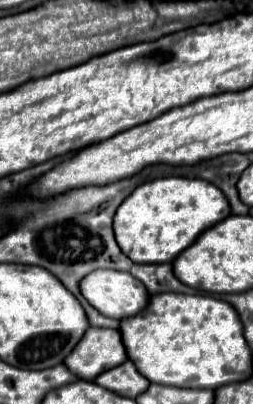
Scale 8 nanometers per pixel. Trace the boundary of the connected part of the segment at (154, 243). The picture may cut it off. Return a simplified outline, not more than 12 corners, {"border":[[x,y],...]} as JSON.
{"border":[[202,179],[144,183],[114,215],[134,263],[170,263],[230,217]]}

